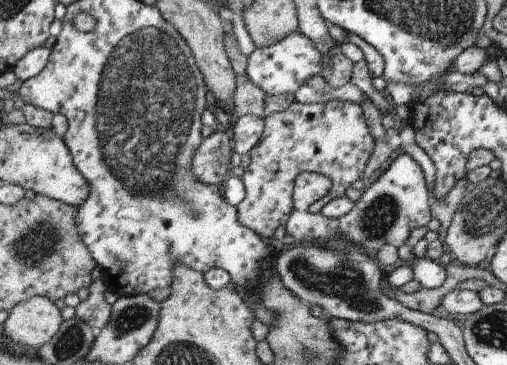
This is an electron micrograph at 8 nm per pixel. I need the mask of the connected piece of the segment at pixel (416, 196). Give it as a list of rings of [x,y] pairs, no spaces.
[[[402,153],[364,192],[358,193],[348,214],[337,219],[325,219],[319,212],[309,213],[307,210],[293,209],[285,222],[285,229],[294,241],[335,245],[350,242],[373,256],[380,250],[380,246],[400,248],[414,228],[426,226],[431,219],[431,203],[430,192],[426,188],[420,166],[410,156]]]

